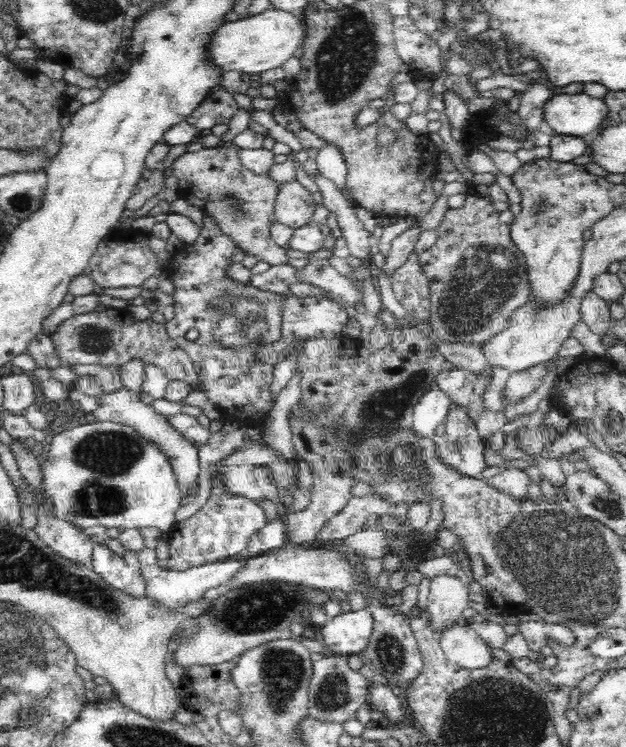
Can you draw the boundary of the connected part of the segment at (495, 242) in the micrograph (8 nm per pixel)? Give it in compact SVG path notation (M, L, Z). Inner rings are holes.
M471 185L464 192L464 204L460 208L449 208L440 224L433 229L436 242L432 249L418 257L425 276L431 283L431 326L433 336L444 342L458 342L480 346L505 327L514 310L531 298L530 283L525 257L514 245L510 226L500 222L500 211L492 205L492 197L482 196Z

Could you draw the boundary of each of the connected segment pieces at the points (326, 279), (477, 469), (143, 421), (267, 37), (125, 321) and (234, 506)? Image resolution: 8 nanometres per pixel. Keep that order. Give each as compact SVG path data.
M316 258L304 268L296 272L298 283L318 286L324 291L331 291L333 294L344 296L348 305L363 303L364 294L358 292L344 276L341 276L328 262L328 258Z
M451 406L445 421L445 432L431 439L437 461L456 474L485 478L483 472L490 468L488 455L484 455L486 440L478 434L474 421L461 408Z
M80 376L74 383L75 388L80 392L88 395L88 397L94 397L98 399L100 406L95 411L92 411L92 416L96 422L119 422L136 429L136 432L140 433L142 437L146 437L158 443L171 458L172 469L177 478L179 484L179 491L182 498L186 500L188 496L196 494L198 492L198 476L199 471L199 449L195 443L190 443L184 437L184 435L175 427L172 427L166 416L163 416L154 410L153 406L144 404L140 400L140 394L130 392L123 387L112 393L106 394L101 387L101 382L98 377L92 376Z
M271 6L256 16L250 16L228 21L222 28L218 29L217 38L213 41L211 47L212 61L216 63L224 72L236 70L240 73L260 74L265 70L274 70L280 68L284 62L292 58L292 54L297 48L301 48L306 39L307 26L304 17L300 12L292 12L278 9Z
M108 308L102 312L89 311L66 318L50 334L54 348L62 365L100 364L100 366L124 366L132 360L139 360L145 366L157 366L168 381L179 381L198 390L201 380L194 363L175 342L170 340L165 324L158 324L151 318L136 320L126 309Z
M214 481L204 506L184 522L177 523L169 532L170 558L166 566L172 570L186 570L192 565L206 565L236 555L248 548L251 536L266 526L266 520L266 512L255 500L236 495L228 491L222 482Z

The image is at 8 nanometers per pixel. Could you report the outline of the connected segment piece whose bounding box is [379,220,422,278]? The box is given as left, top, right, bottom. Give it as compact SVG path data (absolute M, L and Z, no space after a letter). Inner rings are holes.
M417 220L411 228L408 228L391 242L392 248L390 248L390 252L386 256L386 262L379 269L384 276L392 277L398 268L408 262L421 233L420 220Z

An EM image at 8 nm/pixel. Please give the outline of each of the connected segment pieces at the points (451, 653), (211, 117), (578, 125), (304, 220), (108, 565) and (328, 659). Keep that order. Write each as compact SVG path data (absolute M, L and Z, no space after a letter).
M469 622L446 630L439 642L446 658L456 663L459 669L478 670L494 662L492 650Z
M222 84L212 90L208 98L186 118L188 123L197 129L214 128L218 124L230 122L239 107L233 94L229 93Z
M557 93L544 104L544 128L553 130L555 134L573 137L590 137L603 127L608 116L608 106L604 99L592 98L587 94Z
M296 179L277 183L273 209L274 222L298 229L311 224L310 220L316 212L316 203L310 190Z
M93 543L91 564L93 571L114 590L130 598L145 596L145 582L141 569L131 567L120 554L113 552L108 545Z
M326 653L326 656L313 662L312 676L308 683L308 717L324 724L342 725L348 719L355 717L357 711L368 704L368 681L362 673L356 672L348 665L347 655Z

